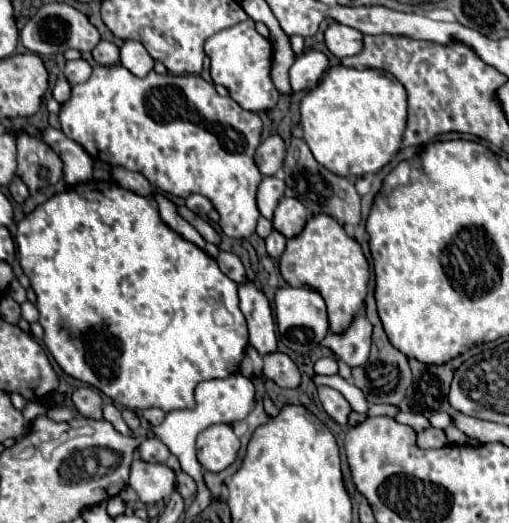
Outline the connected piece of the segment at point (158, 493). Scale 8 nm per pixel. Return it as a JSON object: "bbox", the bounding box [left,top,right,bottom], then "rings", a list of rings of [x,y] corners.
{"bbox":[130,457,174,505],"rings":[[[140,457],[132,463],[130,487],[136,491],[138,499],[146,505],[164,501],[174,491],[174,471],[160,463],[146,463]]]}

